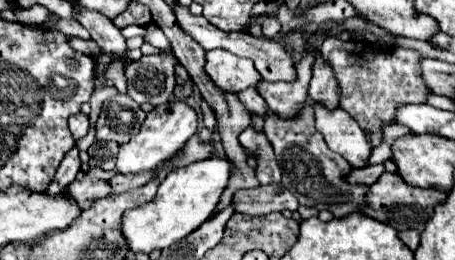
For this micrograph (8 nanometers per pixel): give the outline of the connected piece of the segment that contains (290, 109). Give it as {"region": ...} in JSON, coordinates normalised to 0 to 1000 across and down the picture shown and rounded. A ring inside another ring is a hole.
{"region":[[[679,181],[666,212],[666,227],[653,242],[653,312],[648,319],[591,319],[591,312],[569,312],[565,350],[569,365],[587,388],[587,404],[613,435],[613,450],[635,458],[662,419],[675,388],[675,335],[684,312],[684,273],[692,242],[692,204],[697,181]]]}

